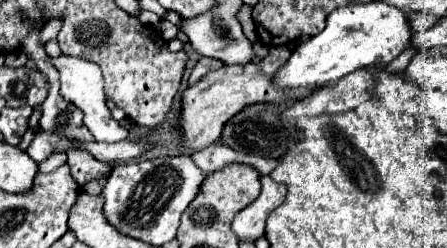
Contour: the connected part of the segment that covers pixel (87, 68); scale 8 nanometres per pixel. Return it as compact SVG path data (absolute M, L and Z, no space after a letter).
M61 56L53 58L55 68L61 74L61 96L69 102L73 102L83 114L85 114L85 126L93 134L97 142L119 142L129 138L129 128L121 126L117 120L113 120L107 104L105 104L105 94L103 94L103 76L97 64L91 64L89 60L81 58L71 58L71 56Z

